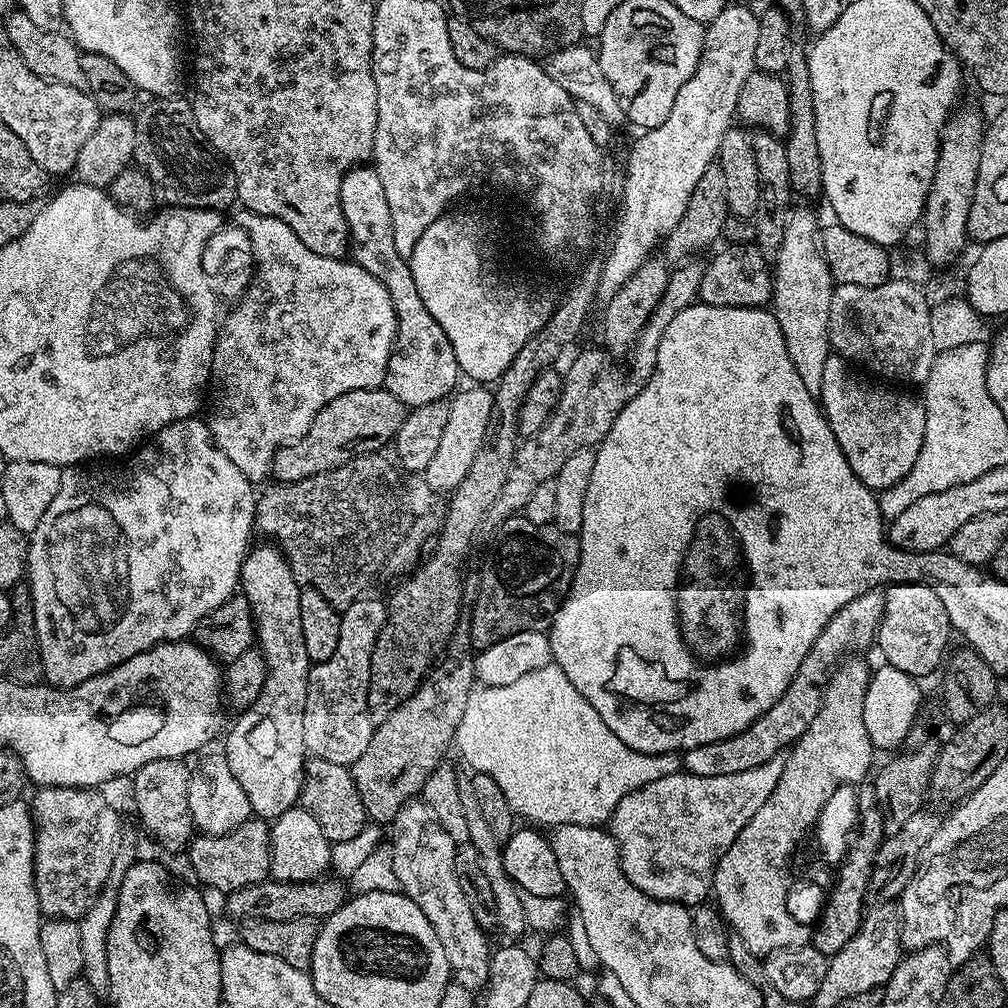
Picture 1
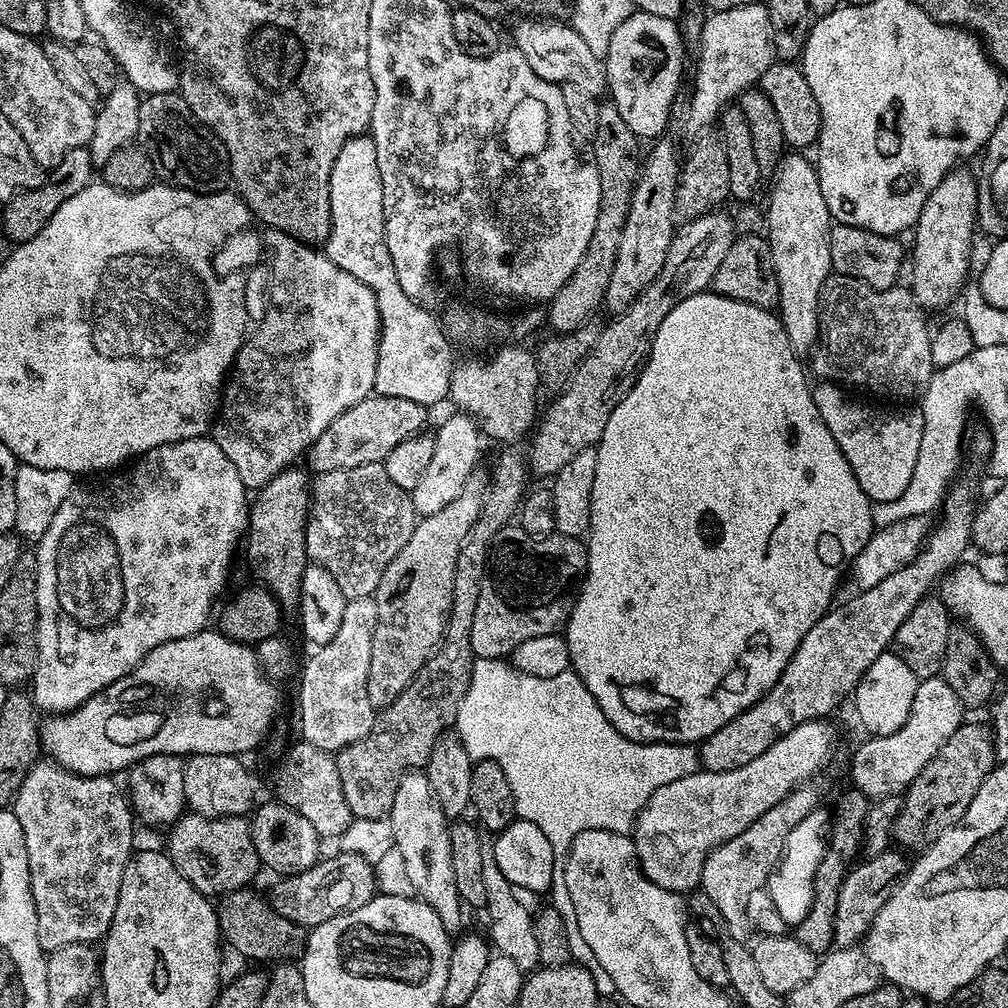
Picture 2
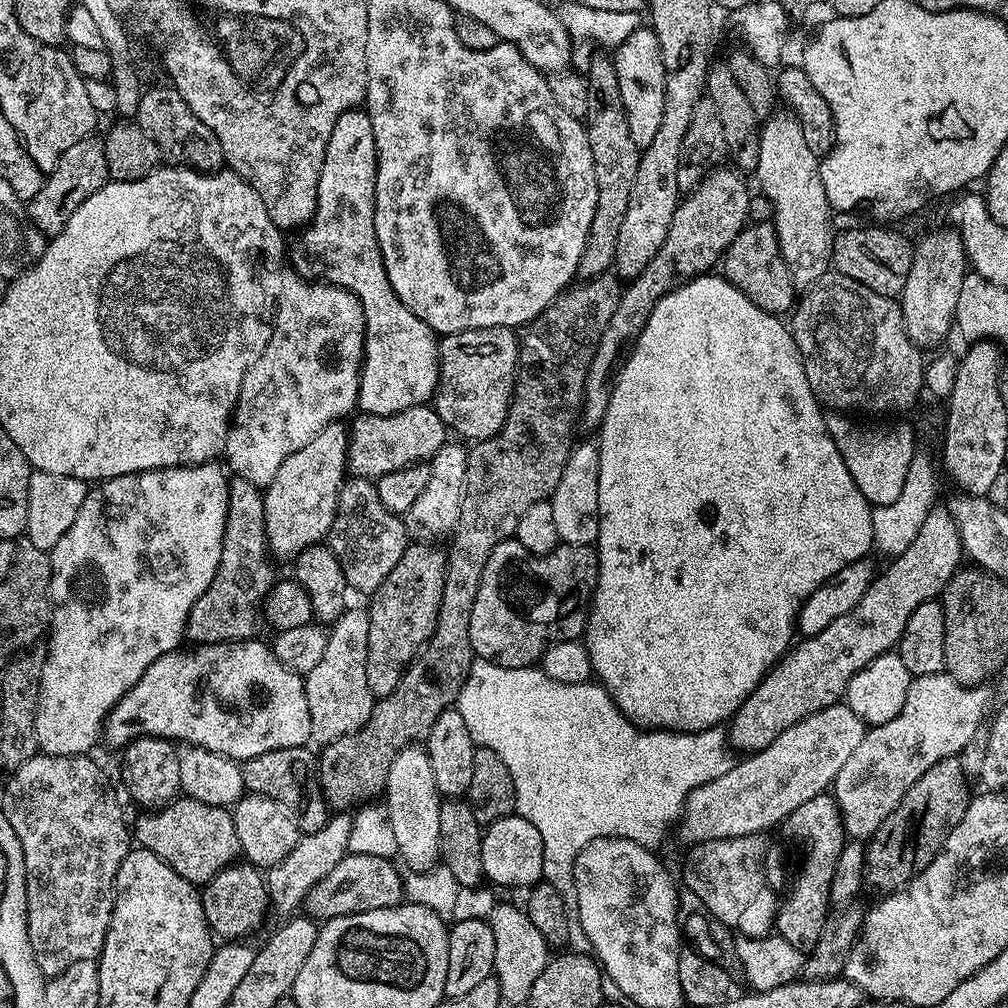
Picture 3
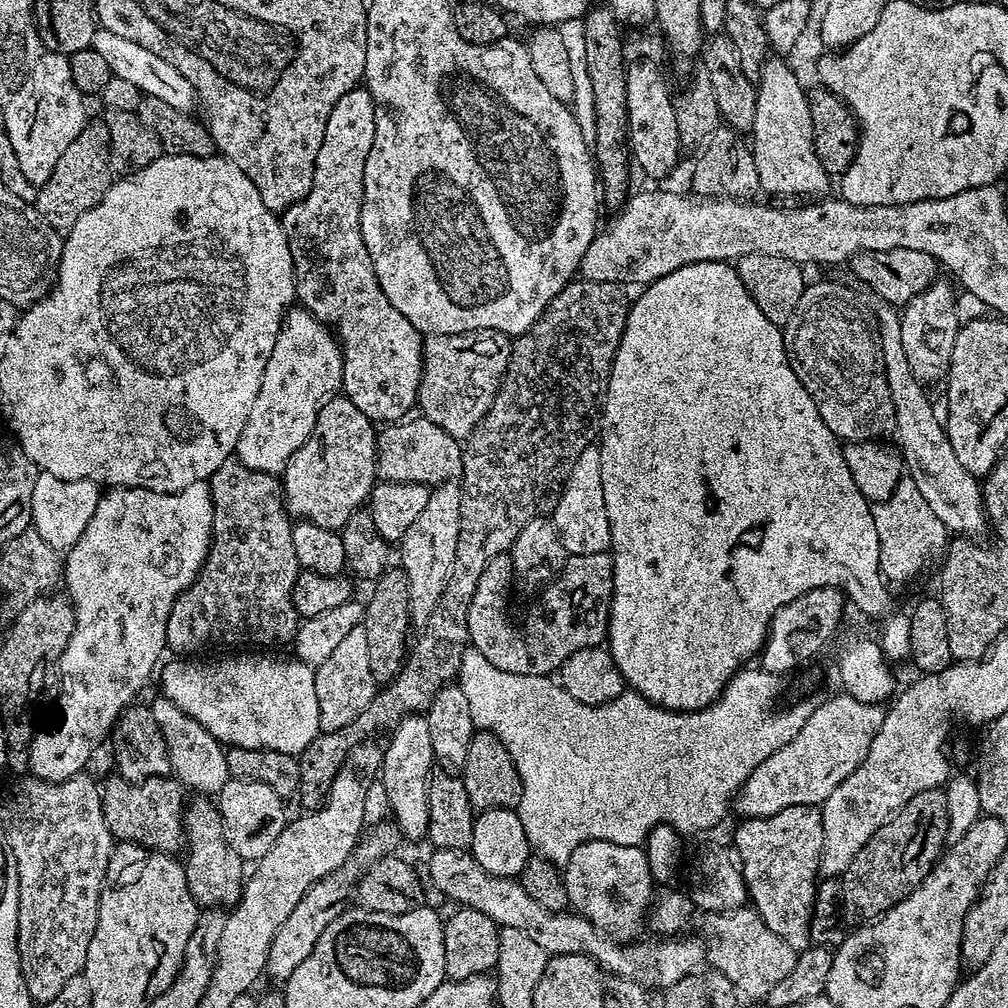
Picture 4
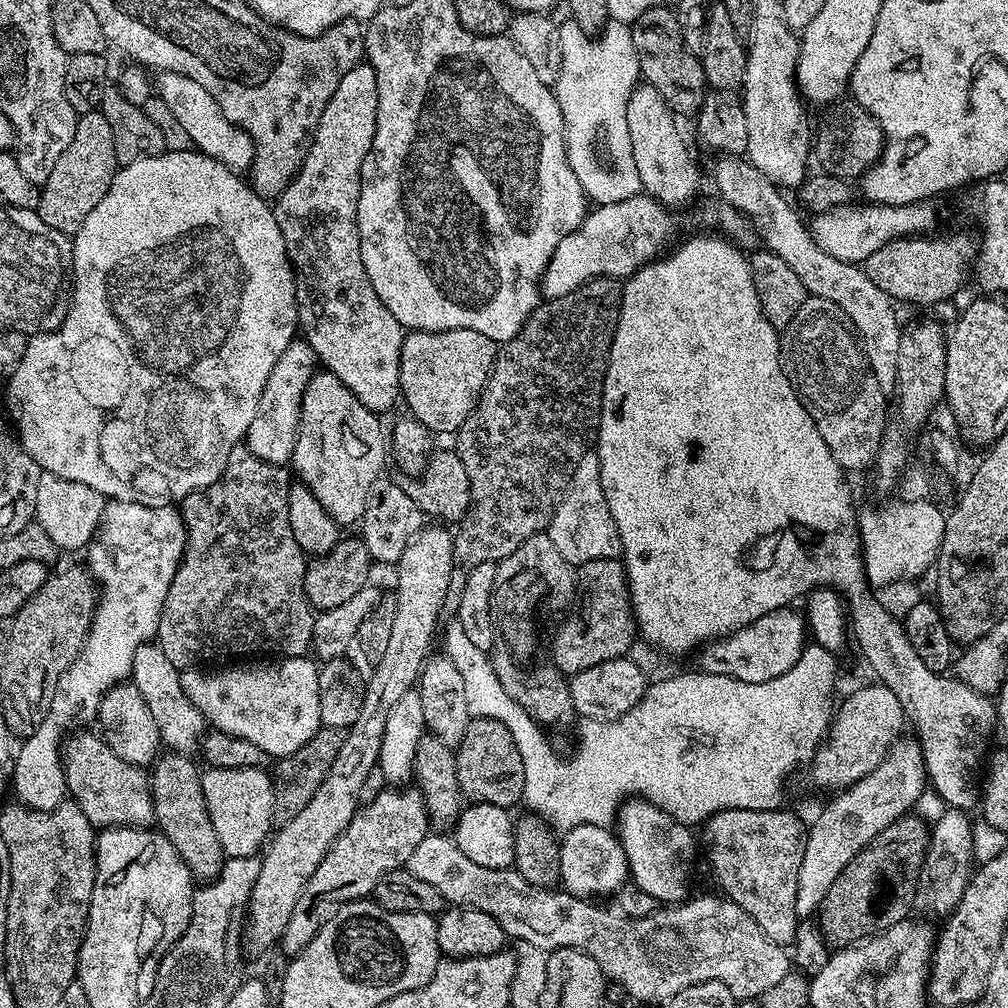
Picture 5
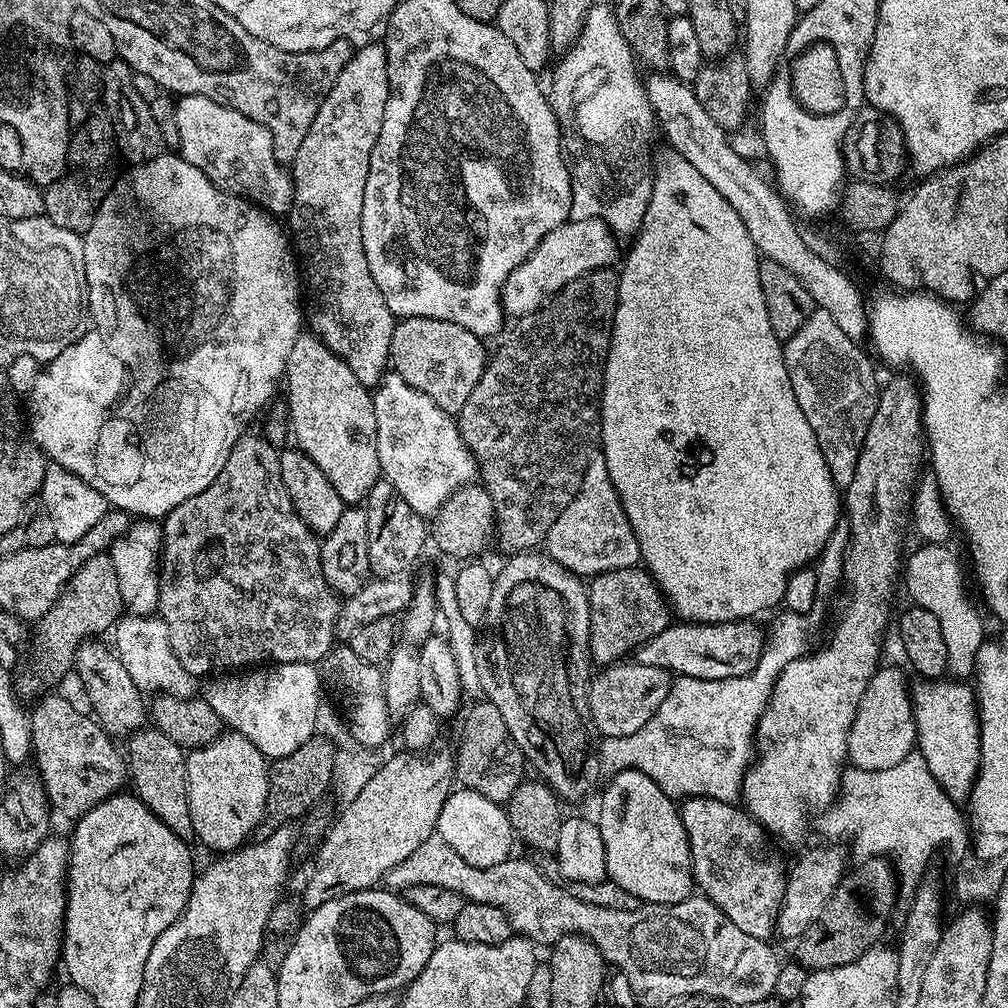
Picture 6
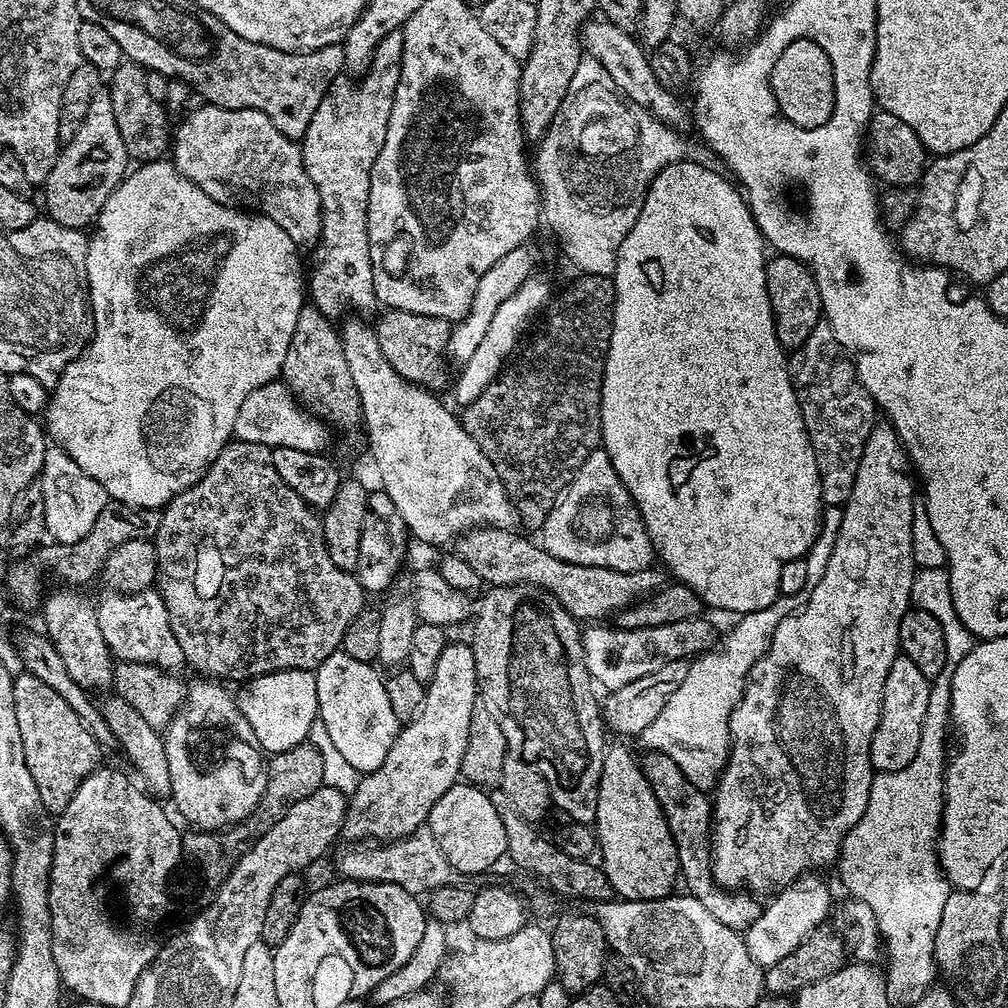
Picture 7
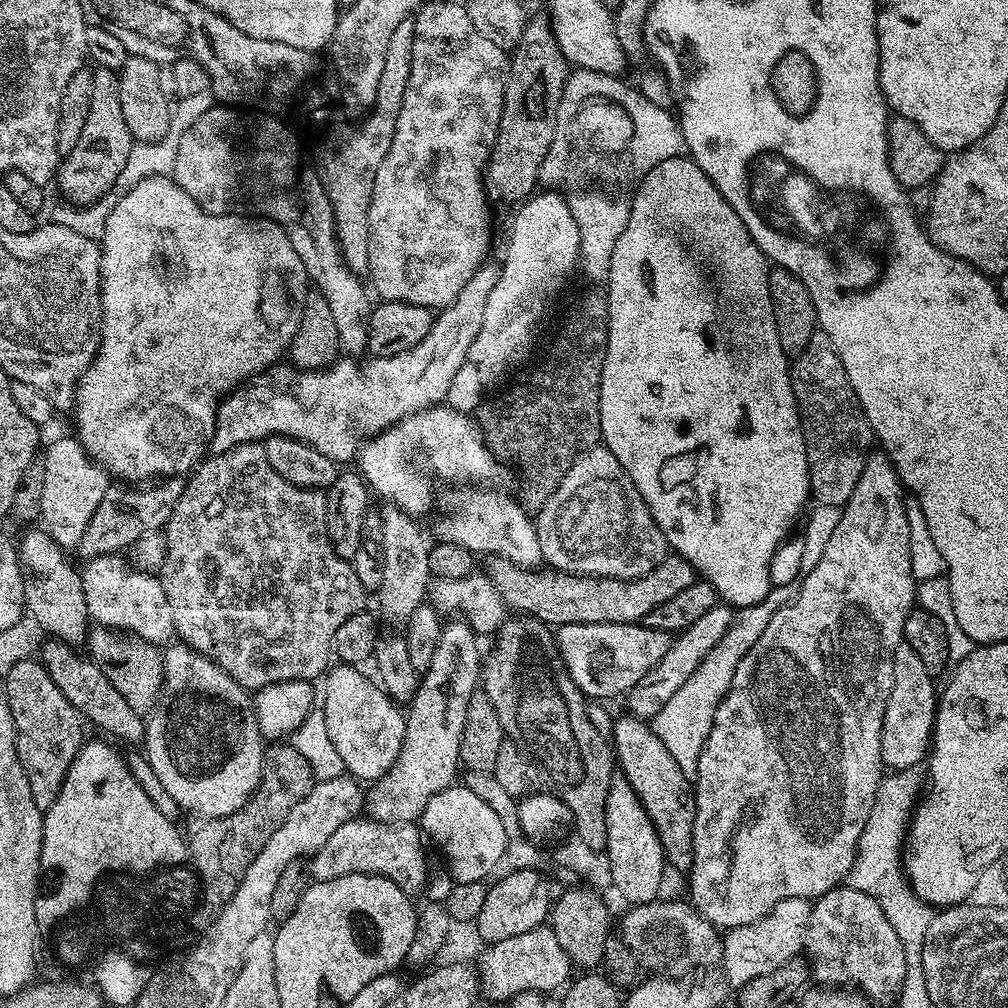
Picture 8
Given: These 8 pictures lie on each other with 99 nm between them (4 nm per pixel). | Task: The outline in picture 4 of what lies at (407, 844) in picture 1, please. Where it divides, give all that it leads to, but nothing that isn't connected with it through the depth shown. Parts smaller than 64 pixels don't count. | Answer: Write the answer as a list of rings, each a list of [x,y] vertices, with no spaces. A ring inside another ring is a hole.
[[[413,714],[405,716],[399,724],[391,729],[388,744],[384,748],[384,764],[380,767],[379,780],[386,786],[389,798],[389,813],[400,835],[405,841],[424,840],[428,834],[428,782],[434,775],[434,757],[430,746],[430,722],[427,715]]]

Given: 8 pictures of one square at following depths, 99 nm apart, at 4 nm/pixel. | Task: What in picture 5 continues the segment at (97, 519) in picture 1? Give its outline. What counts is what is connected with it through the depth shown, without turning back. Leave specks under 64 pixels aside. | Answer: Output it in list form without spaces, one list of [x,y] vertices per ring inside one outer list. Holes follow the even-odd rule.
[[[108,500],[104,506],[104,513],[100,519],[100,525],[96,527],[96,532],[92,535],[92,543],[88,545],[86,549],[86,555],[88,555],[88,561],[86,561],[86,567],[89,572],[92,573],[92,579],[99,585],[98,603],[96,606],[96,613],[92,619],[92,625],[88,631],[88,637],[86,642],[82,646],[82,650],[78,654],[78,658],[74,658],[72,665],[60,675],[60,681],[56,687],[56,693],[54,694],[54,702],[50,702],[50,710],[46,714],[46,718],[42,722],[42,726],[38,726],[38,730],[34,730],[34,734],[23,737],[22,743],[24,744],[15,749],[14,763],[12,765],[12,771],[10,773],[11,787],[16,787],[16,792],[19,803],[27,805],[32,809],[49,810],[56,808],[67,793],[68,787],[64,781],[64,762],[62,759],[62,741],[65,739],[64,731],[67,728],[75,729],[77,726],[88,726],[88,724],[97,719],[100,703],[106,693],[114,687],[116,684],[125,683],[132,675],[132,667],[134,666],[134,654],[138,654],[138,650],[143,644],[155,641],[156,631],[158,630],[158,622],[162,618],[162,602],[166,602],[166,593],[170,590],[170,582],[174,582],[174,574],[178,570],[180,565],[180,559],[184,553],[184,543],[188,537],[188,532],[184,528],[184,517],[180,515],[179,511],[175,507],[169,506],[167,508],[151,508],[150,506],[142,506],[138,502],[130,502],[129,500]]]

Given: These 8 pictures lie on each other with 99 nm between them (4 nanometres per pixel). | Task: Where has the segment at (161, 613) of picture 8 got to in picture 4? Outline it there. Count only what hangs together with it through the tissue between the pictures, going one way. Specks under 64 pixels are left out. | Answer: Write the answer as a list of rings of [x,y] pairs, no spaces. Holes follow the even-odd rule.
[[[157,695],[156,701],[151,701],[150,707],[154,714],[154,722],[162,730],[166,738],[166,750],[172,763],[171,775],[193,793],[203,794],[209,798],[215,797],[229,782],[228,767],[226,766],[226,748],[220,741],[202,726],[202,722],[194,722],[174,702]]]

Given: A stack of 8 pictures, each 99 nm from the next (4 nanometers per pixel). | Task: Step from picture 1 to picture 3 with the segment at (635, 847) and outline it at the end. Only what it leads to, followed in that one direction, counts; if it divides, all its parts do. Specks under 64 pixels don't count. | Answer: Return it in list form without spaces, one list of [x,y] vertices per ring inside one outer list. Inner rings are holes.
[[[847,703],[832,704],[826,710],[818,710],[818,714],[810,714],[802,722],[790,726],[786,734],[778,734],[770,746],[760,752],[754,752],[743,757],[741,762],[733,763],[722,778],[714,778],[706,786],[698,786],[684,801],[684,814],[678,821],[678,832],[685,840],[685,845],[691,846],[701,840],[721,840],[722,838],[742,838],[767,833],[767,828],[775,824],[783,825],[788,815],[802,802],[810,802],[810,798],[823,796],[835,785],[838,770],[854,754],[858,742],[862,742],[866,731],[864,721],[850,710]]]

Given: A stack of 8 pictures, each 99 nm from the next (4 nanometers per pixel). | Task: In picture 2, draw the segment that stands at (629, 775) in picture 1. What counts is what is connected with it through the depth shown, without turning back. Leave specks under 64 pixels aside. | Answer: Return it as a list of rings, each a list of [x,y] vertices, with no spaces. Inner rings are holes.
[[[473,659],[470,686],[466,690],[466,698],[462,698],[462,706],[458,706],[454,732],[459,736],[462,746],[466,746],[466,754],[470,754],[472,761],[493,760],[498,762],[498,766],[502,766],[502,774],[506,774],[506,782],[510,782],[510,790],[514,794],[517,817],[526,822],[532,822],[546,834],[547,841],[552,845],[553,854],[557,858],[568,855],[574,838],[578,838],[578,834],[582,834],[582,830],[631,833],[636,827],[636,820],[640,816],[640,812],[648,805],[656,790],[670,782],[678,782],[678,778],[686,778],[700,768],[700,758],[693,745],[640,744],[636,740],[618,734],[618,730],[614,730],[614,726],[610,726],[606,714],[602,714],[598,702],[594,702],[594,694],[590,694],[590,690],[586,690],[586,686],[576,677],[575,672],[571,670],[563,672],[558,674],[558,678],[534,678],[534,674],[522,674],[517,668],[513,668],[511,663],[505,662],[503,659]]]

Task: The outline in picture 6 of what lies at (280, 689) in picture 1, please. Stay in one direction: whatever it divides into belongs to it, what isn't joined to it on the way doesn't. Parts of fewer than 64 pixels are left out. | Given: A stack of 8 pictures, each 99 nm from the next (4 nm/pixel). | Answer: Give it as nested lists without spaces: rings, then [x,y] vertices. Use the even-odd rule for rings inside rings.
[[[301,334],[286,358],[286,388],[288,384],[288,416],[290,432],[296,435],[295,447],[301,448],[330,478],[334,490],[346,506],[360,506],[367,501],[370,490],[381,479],[378,462],[378,422],[374,422],[374,402],[369,385],[354,378],[354,370],[340,356],[326,347],[317,336]]]

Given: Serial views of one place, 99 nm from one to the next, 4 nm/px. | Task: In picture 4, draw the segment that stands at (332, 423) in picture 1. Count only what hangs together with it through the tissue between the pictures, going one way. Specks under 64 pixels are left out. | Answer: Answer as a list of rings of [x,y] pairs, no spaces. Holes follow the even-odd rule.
[[[423,418],[389,423],[376,433],[376,475],[384,482],[435,486],[463,477],[461,441]]]

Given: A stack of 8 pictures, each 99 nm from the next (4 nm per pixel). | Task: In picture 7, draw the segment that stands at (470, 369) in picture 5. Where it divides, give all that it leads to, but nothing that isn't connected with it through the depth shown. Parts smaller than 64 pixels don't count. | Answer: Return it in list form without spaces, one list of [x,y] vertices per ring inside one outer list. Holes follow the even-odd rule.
[[[397,308],[385,311],[383,314],[385,316],[380,321],[375,321],[374,329],[378,338],[378,346],[382,350],[386,362],[390,362],[390,366],[394,366],[394,370],[403,380],[413,384],[433,386],[432,384],[442,383],[444,380],[444,356],[446,360],[446,353],[450,348],[449,321],[426,314],[410,314],[406,310]]]

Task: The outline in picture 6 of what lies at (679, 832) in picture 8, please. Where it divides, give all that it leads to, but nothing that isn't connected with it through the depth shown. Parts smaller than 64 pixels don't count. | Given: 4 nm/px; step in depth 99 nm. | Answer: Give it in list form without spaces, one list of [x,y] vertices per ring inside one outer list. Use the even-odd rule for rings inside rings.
[[[687,797],[679,805],[682,824],[689,838],[692,877],[704,899],[714,902],[738,930],[750,938],[771,941],[784,897],[786,868],[760,856],[766,833],[743,807],[718,798]]]

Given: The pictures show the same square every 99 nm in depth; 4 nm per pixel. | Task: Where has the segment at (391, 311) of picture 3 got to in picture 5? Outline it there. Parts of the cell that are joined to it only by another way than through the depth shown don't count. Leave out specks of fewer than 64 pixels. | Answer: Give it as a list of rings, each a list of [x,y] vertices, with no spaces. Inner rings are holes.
[[[367,62],[355,64],[350,70],[350,74],[346,74],[346,78],[342,78],[342,82],[338,82],[338,90],[334,90],[334,98],[330,98],[330,102],[326,102],[326,110],[322,110],[322,118],[318,122],[318,130],[312,133],[310,150],[306,154],[306,158],[302,162],[298,174],[290,182],[290,186],[286,186],[284,193],[276,197],[274,201],[274,211],[276,221],[278,222],[278,230],[282,230],[282,238],[286,242],[288,260],[292,263],[293,272],[296,273],[296,318],[303,339],[307,340],[308,345],[314,350],[317,361],[319,361],[327,371],[332,372],[338,378],[342,378],[344,385],[354,394],[354,398],[358,398],[358,402],[362,402],[362,406],[366,406],[374,413],[385,414],[384,412],[390,411],[391,408],[395,406],[396,400],[398,404],[398,401],[401,399],[400,359],[402,358],[402,342],[406,335],[406,329],[400,325],[398,318],[394,318],[394,314],[390,314],[390,310],[386,310],[382,298],[378,298],[378,294],[374,294],[374,286],[370,286],[370,278],[366,278],[366,266],[362,266],[362,250],[360,249],[358,226],[356,225],[362,162],[374,142],[374,130],[376,129],[377,118],[378,78]]]

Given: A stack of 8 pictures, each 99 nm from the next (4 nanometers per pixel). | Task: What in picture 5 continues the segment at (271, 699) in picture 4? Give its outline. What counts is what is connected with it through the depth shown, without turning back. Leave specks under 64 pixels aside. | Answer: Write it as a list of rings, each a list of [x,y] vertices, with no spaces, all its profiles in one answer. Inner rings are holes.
[[[289,656],[272,662],[276,664],[248,663],[252,662],[221,672],[203,672],[200,666],[185,668],[180,674],[182,690],[215,731],[246,738],[270,758],[294,754],[322,727],[317,661],[308,656]]]

